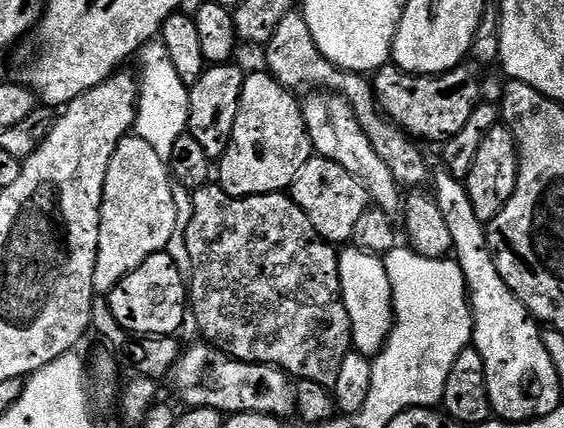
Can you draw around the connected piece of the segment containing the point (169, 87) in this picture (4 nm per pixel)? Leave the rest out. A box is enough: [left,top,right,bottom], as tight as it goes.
[135,39,189,159]

